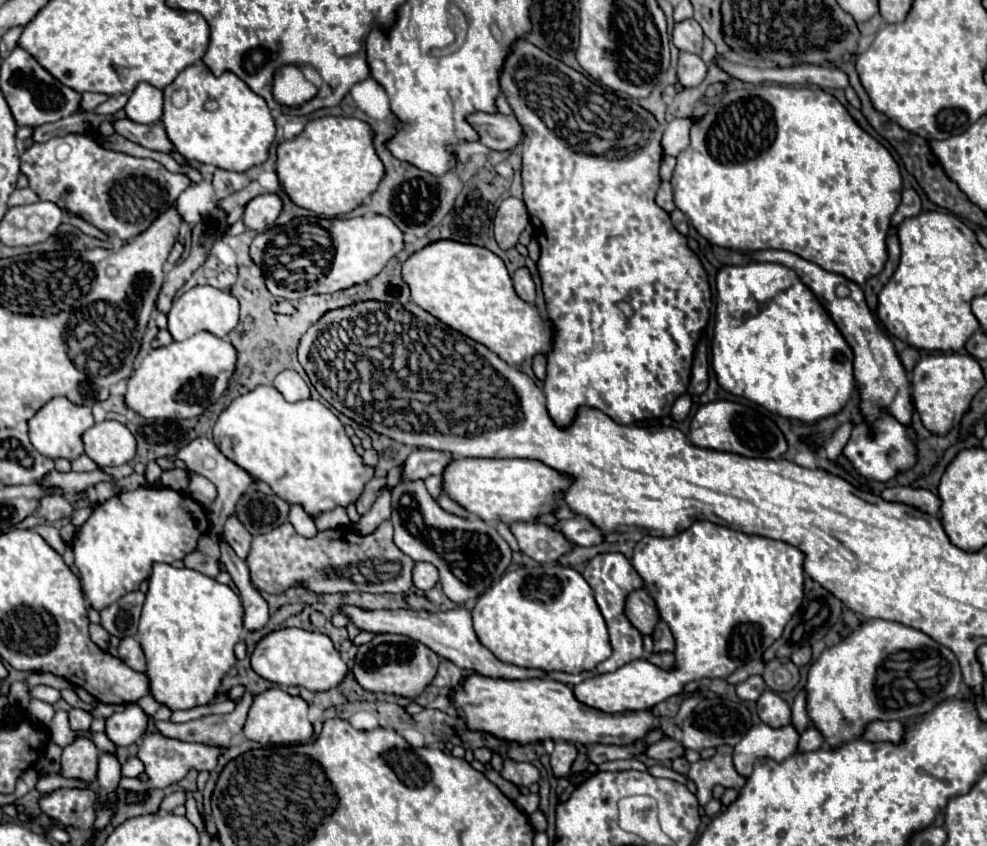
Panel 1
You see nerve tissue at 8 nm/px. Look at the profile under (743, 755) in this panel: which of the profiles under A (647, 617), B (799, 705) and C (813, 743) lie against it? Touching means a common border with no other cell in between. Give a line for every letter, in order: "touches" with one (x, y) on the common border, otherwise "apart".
A: apart
B: touches (795, 728)
C: touches (798, 742)

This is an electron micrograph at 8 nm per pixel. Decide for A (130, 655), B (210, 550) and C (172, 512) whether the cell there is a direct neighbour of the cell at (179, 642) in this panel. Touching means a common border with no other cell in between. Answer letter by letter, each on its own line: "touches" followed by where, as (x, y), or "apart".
A: touches (143, 653)
B: touches (200, 572)
C: touches (153, 566)

